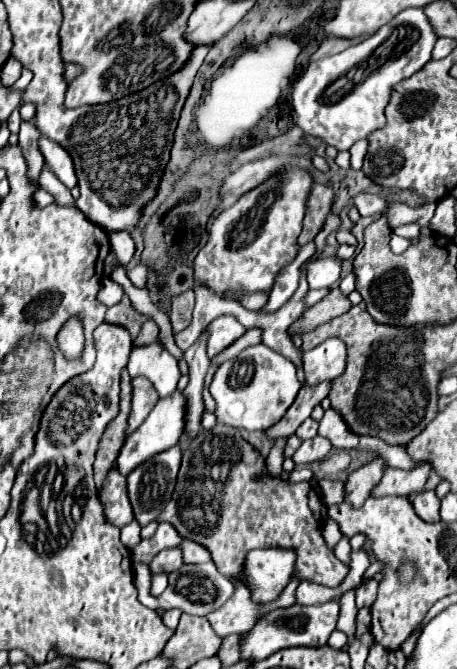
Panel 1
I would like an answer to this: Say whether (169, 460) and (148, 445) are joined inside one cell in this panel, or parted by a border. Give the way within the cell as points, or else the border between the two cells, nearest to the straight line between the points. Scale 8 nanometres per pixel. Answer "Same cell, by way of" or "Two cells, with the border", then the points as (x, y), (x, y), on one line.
Two cells, with the border (127, 476), (136, 467), (147, 462), (148, 459), (171, 449), (174, 445), (181, 445)

